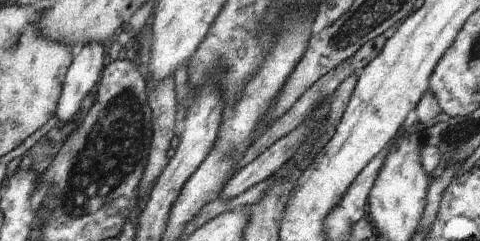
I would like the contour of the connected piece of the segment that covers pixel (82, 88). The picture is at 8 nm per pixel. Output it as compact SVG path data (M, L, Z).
M96 43L84 45L75 51L56 107L55 116L62 127L67 129L76 120L81 102L98 87L101 72L106 68L106 53L107 49Z

